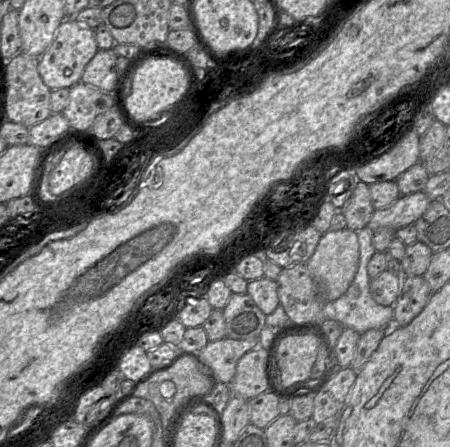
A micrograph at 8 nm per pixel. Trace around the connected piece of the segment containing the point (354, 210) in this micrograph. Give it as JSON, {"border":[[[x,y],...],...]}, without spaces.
{"border":[[[358,181],[350,200],[343,209],[339,209],[338,211],[343,212],[347,228],[359,231],[366,227],[374,212],[371,204],[369,185]]]}

